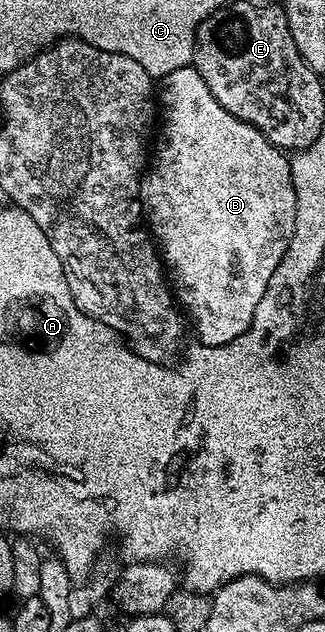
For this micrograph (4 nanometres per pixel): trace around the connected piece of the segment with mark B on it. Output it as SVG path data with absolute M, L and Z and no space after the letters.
M194 66L179 68L162 77L158 84L158 104L162 109L162 124L164 129L159 129L160 149L155 149L154 159L147 169L146 175L140 181L140 199L143 207L152 211L152 224L150 232L158 245L158 251L162 257L162 263L174 285L174 296L177 301L184 303L183 311L196 319L196 332L201 341L219 342L228 344L234 338L241 336L250 326L254 318L254 310L258 310L258 302L262 302L262 294L266 294L266 286L270 286L270 278L274 278L274 270L278 270L278 262L288 249L288 243L292 241L294 234L294 222L296 221L296 191L292 181L292 166L289 157L279 148L275 148L259 130L245 120L239 120L234 114L230 114L210 94L210 86L198 74Z

